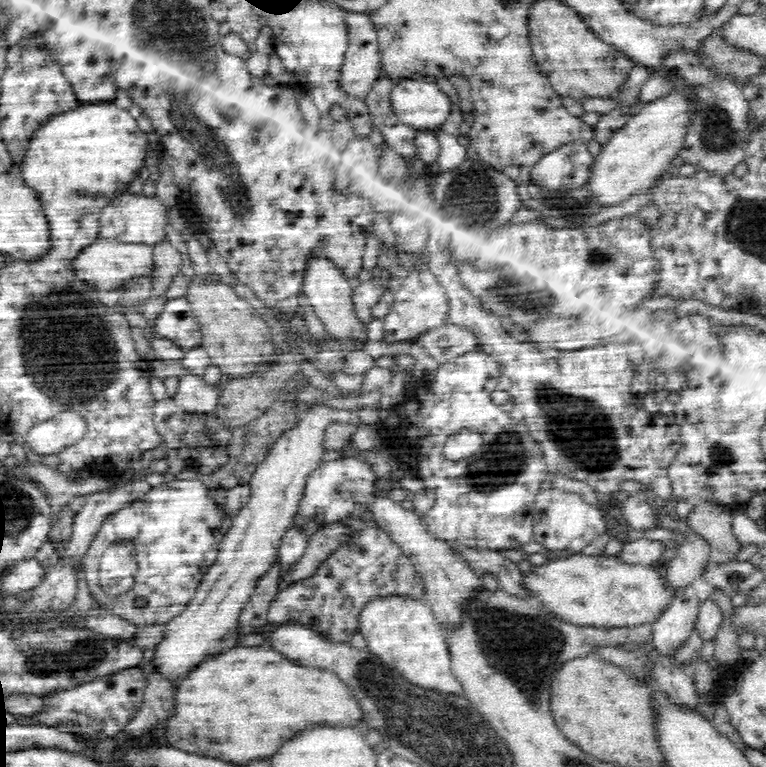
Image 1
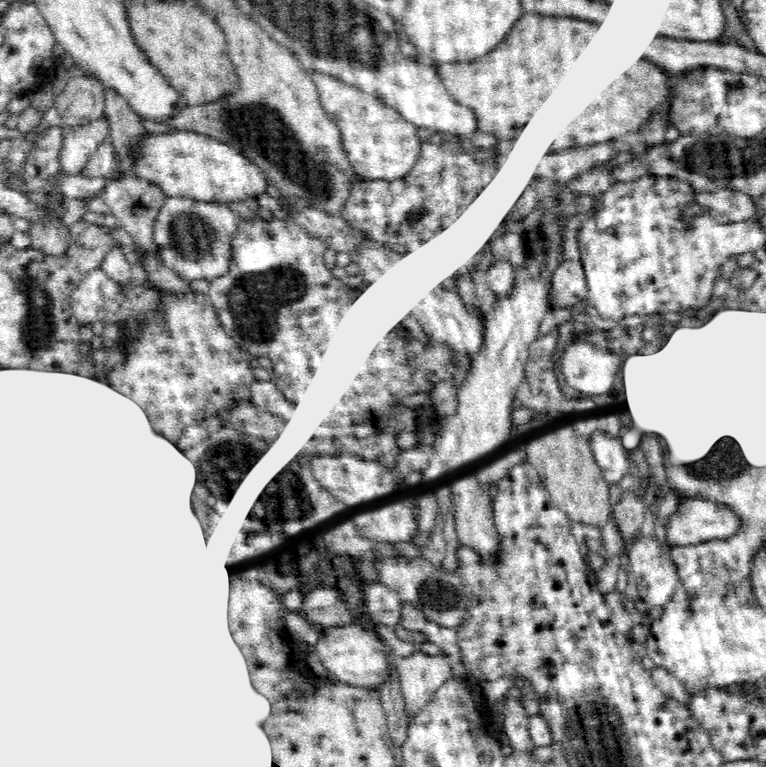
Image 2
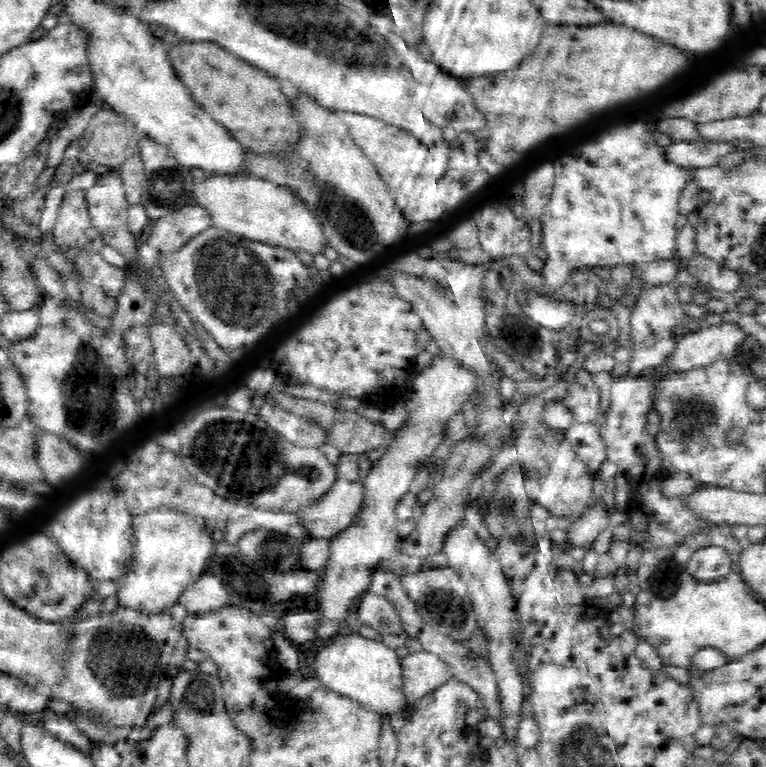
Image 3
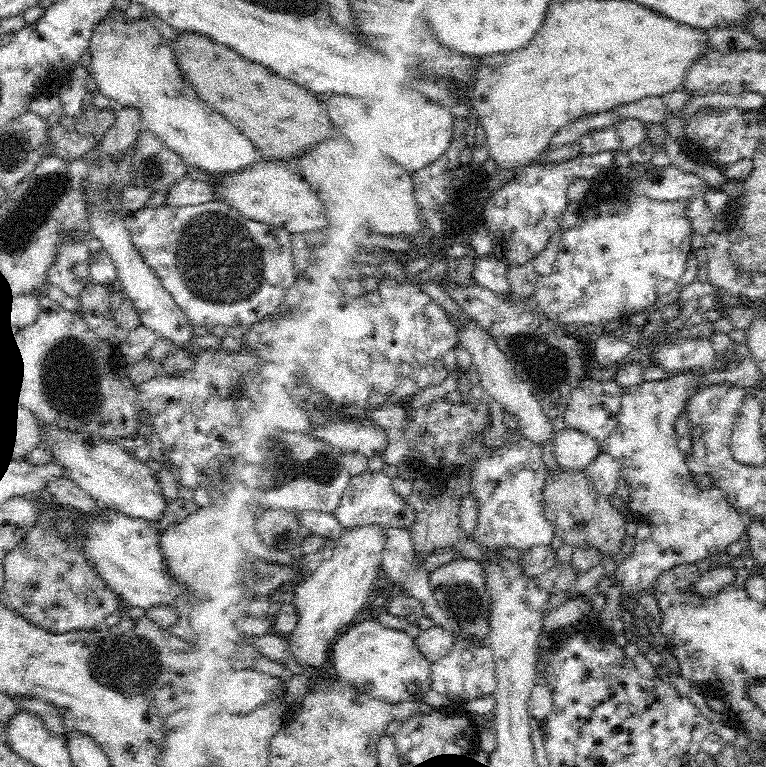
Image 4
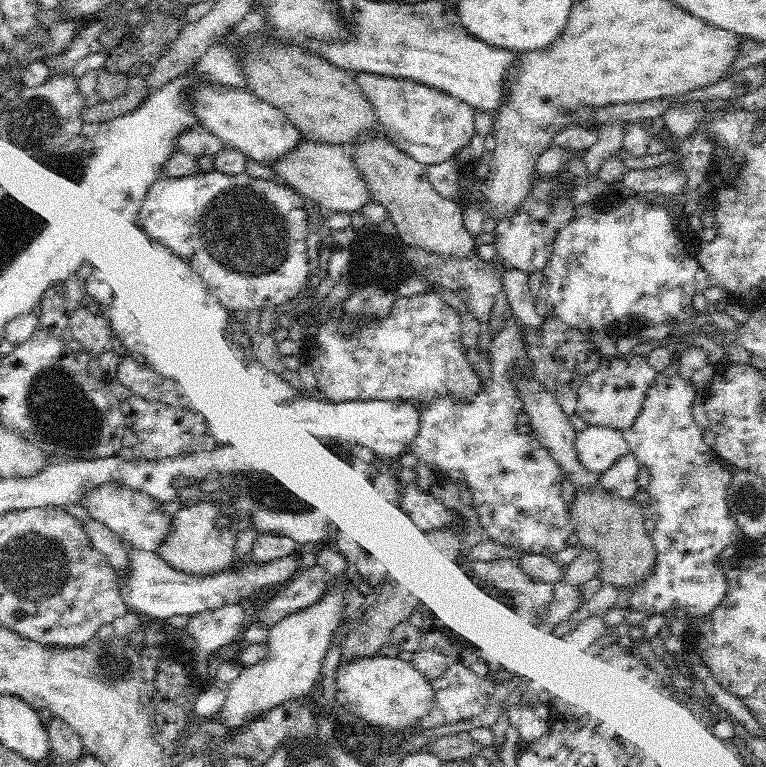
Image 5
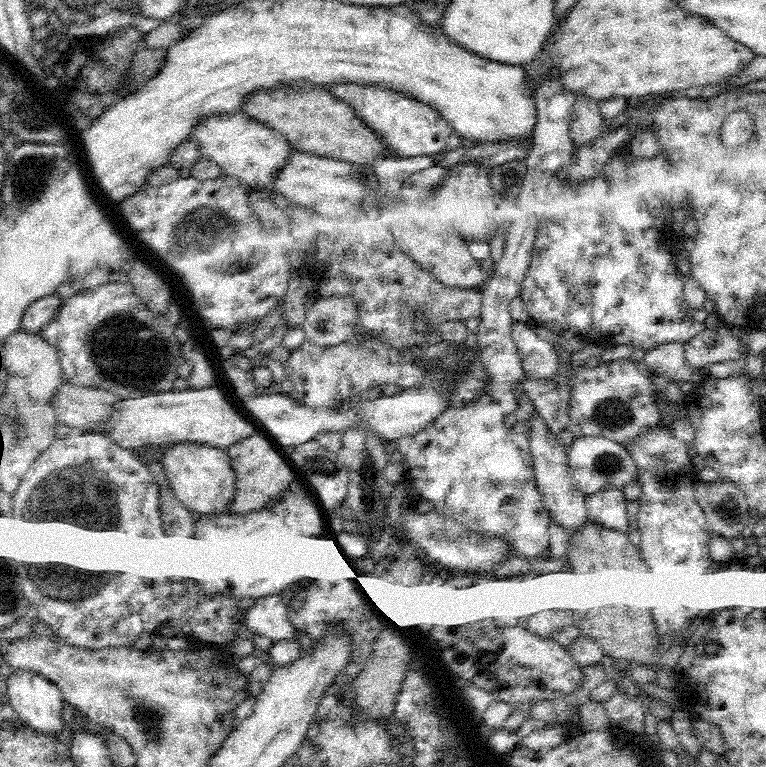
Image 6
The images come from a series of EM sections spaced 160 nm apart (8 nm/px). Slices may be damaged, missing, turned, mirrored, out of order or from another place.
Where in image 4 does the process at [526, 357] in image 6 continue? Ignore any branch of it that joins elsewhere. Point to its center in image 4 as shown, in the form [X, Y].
[489, 273]

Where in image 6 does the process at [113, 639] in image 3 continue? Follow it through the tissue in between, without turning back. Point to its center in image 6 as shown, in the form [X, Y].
[174, 706]

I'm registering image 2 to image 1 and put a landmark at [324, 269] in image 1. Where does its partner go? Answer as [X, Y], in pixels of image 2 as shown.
[463, 502]

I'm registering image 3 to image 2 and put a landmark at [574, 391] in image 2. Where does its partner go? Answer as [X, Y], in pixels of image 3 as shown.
[534, 328]

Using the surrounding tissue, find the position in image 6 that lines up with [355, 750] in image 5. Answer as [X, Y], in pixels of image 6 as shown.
[403, 728]

